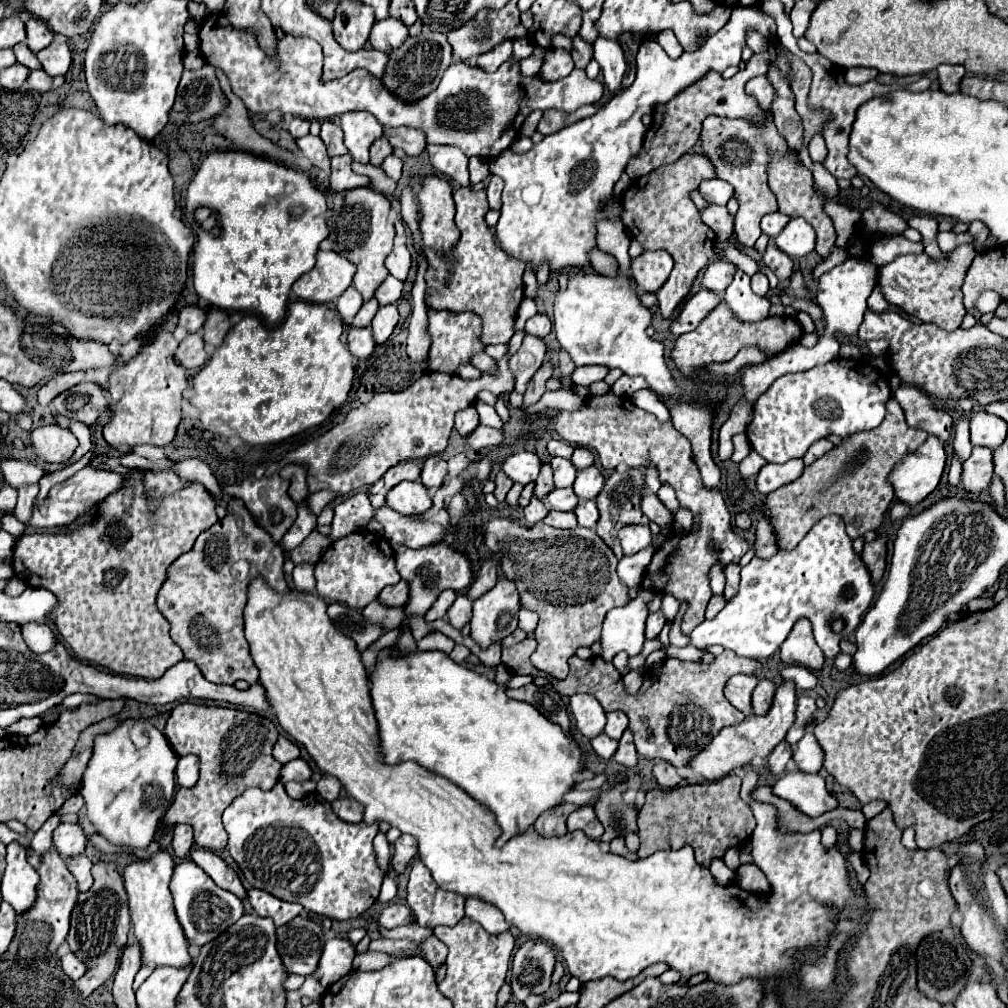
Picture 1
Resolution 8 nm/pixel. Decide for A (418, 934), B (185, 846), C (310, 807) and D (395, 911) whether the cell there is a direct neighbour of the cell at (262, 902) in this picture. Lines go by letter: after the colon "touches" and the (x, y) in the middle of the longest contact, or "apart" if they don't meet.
A: apart
B: apart
C: touches (280, 898)
D: apart

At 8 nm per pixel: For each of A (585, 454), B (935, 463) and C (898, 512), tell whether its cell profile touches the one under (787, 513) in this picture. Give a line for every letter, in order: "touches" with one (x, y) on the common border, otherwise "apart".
A: apart
B: touches (899, 463)
C: touches (888, 509)

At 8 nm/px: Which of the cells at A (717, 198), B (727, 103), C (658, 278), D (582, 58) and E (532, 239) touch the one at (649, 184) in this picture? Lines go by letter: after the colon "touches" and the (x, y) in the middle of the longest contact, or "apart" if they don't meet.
A: touches (704, 181)
B: touches (661, 165)
C: touches (672, 266)
D: apart
E: touches (622, 207)

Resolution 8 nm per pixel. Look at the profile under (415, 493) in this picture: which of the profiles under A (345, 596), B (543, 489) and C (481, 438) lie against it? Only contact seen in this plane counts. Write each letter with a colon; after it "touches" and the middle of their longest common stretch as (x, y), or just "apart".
A: apart
B: apart
C: apart

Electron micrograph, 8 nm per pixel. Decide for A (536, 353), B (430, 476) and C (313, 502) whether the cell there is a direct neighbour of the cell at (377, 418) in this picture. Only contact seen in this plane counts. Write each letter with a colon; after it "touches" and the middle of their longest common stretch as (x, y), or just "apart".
A: touches (509, 359)
B: touches (429, 456)
C: touches (325, 489)

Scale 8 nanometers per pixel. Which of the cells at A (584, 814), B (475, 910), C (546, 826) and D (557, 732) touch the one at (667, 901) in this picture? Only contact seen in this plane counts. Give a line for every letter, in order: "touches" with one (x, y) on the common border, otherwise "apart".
A: touches (585, 832)
B: touches (493, 906)
C: touches (547, 836)
D: touches (437, 774)

